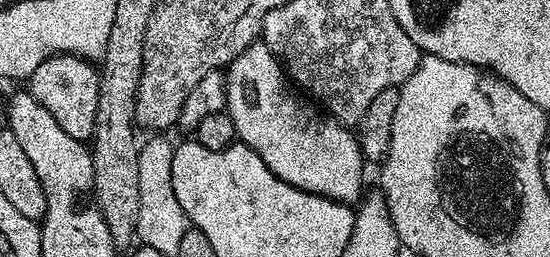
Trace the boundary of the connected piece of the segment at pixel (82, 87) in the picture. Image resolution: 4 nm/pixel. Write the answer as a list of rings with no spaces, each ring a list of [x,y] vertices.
[[[76,54],[51,55],[31,73],[29,93],[42,106],[49,108],[53,120],[57,120],[57,124],[61,124],[61,128],[65,128],[69,136],[80,140],[90,139],[97,120],[99,72],[88,59],[79,58]]]

